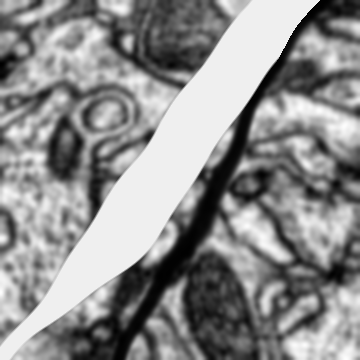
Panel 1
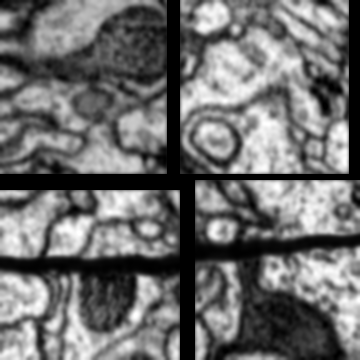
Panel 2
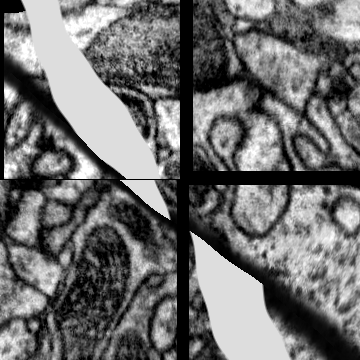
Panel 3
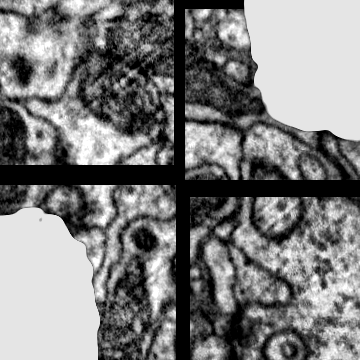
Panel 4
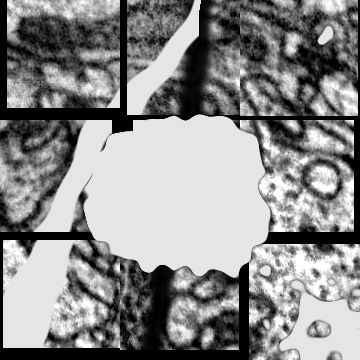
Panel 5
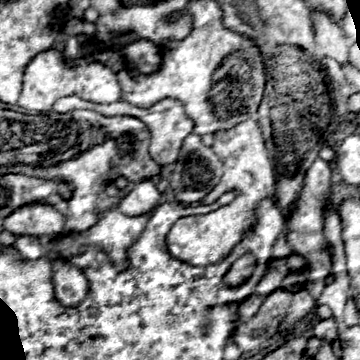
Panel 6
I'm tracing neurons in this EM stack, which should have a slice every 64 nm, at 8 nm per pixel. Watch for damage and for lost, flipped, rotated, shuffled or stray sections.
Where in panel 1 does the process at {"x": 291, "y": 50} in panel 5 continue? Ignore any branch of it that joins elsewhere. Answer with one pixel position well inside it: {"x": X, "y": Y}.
{"x": 21, "y": 49}

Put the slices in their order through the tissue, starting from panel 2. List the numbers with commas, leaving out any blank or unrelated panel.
2, 1, 5, 3, 6, 4

